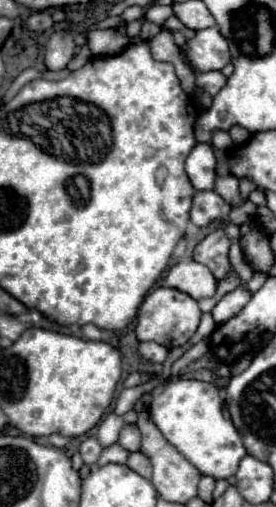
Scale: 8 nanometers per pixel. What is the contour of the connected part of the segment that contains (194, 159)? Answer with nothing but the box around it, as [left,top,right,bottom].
[186,144,216,190]

